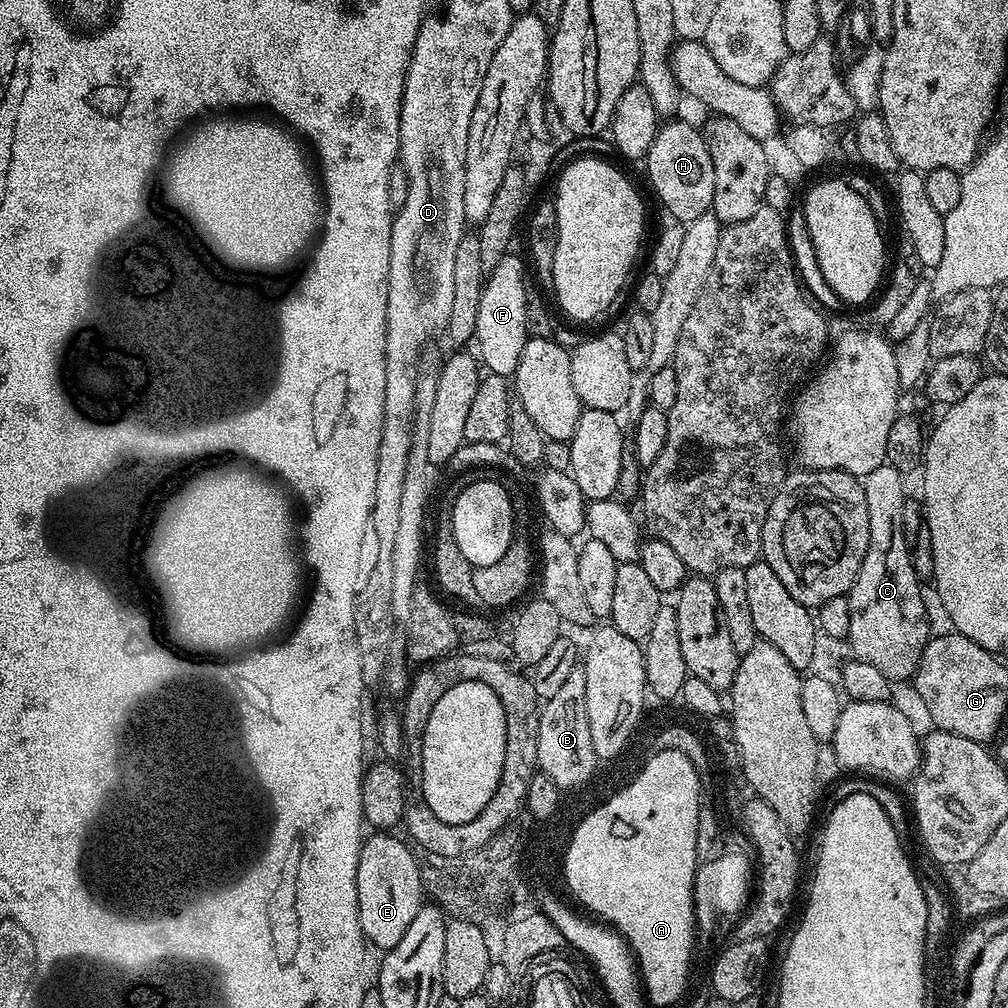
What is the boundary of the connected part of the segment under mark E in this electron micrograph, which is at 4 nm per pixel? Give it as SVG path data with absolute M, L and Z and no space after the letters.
M376 830L361 843L356 879L358 922L362 926L362 934L365 941L371 947L373 944L380 948L381 953L390 951L398 946L398 942L402 942L402 934L406 934L410 922L414 922L414 914L418 914L421 904L426 900L417 853L392 835L396 834L388 830Z

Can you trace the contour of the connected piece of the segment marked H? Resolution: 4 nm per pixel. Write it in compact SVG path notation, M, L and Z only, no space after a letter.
M677 118L669 119L661 123L656 130L656 137L650 146L646 157L648 164L648 180L656 191L658 199L664 203L666 211L672 215L671 219L676 222L687 222L698 218L702 213L709 211L714 198L714 162L710 162L710 150L708 143L704 141L701 129Z

